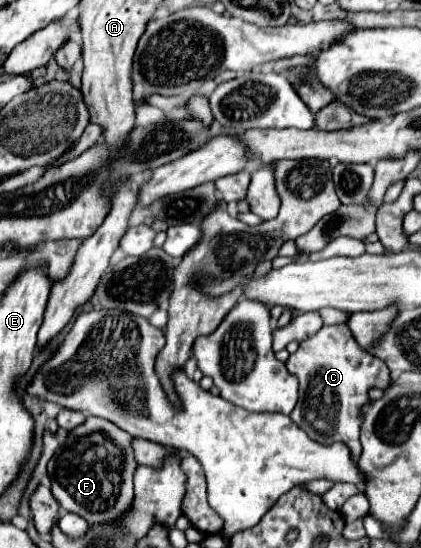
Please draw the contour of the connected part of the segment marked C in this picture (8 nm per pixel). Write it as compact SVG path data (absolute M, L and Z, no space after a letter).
M347 324L323 326L315 336L303 340L299 350L289 356L287 370L299 380L299 400L291 412L291 420L307 432L309 438L321 444L345 442L353 458L361 454L359 442L359 408L369 402L367 390L371 386L387 388L391 382L391 372L383 360L363 352Z

